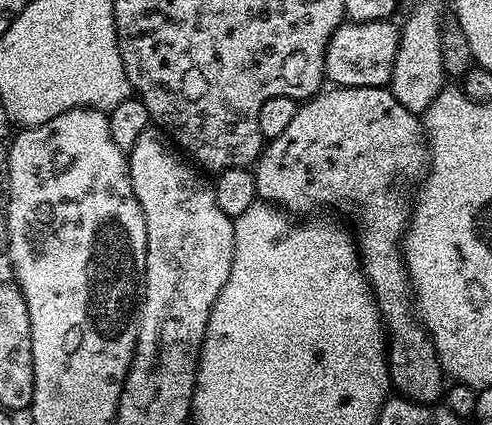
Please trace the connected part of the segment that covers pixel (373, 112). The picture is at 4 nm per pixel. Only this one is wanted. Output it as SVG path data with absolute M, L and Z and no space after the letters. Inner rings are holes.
M388 86L324 88L297 105L294 120L290 120L286 132L271 139L260 151L254 163L254 173L257 195L289 215L311 215L308 213L315 206L344 206L345 212L352 214L351 229L358 239L364 276L372 288L372 297L376 300L382 325L390 335L386 342L386 357L391 385L395 389L397 386L400 389L397 391L413 402L436 404L445 393L446 375L440 366L432 339L428 337L424 323L414 309L412 279L408 277L402 249L402 239L410 217L410 194L404 191L404 178L419 179L425 173L430 162L425 138L421 119L398 104Z

